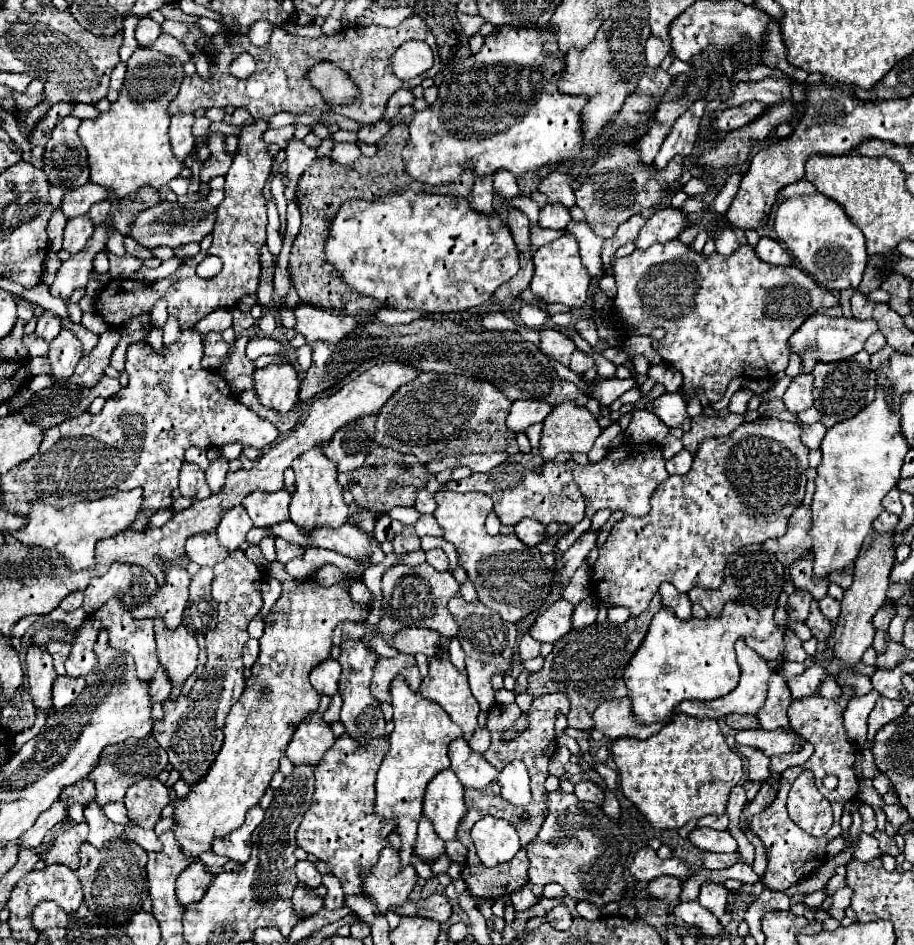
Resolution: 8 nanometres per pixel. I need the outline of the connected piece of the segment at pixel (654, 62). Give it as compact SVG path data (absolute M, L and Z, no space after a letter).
M651 36L645 44L645 56L647 56L647 66L649 68L659 68L659 64L663 62L663 58L667 56L669 48L667 44L663 44L661 40L655 40L655 36Z

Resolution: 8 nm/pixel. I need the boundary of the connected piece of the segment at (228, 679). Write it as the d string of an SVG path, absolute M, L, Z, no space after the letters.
M235 550L227 556L227 560L219 562L215 568L215 578L213 578L213 600L217 602L217 626L213 632L207 632L207 664L203 674L197 678L195 686L191 688L191 692L187 696L179 696L175 702L165 700L165 716L163 720L159 720L153 726L153 736L157 738L157 742L161 744L161 748L167 750L169 754L169 762L173 764L175 770L181 772L183 780L187 784L193 784L195 780L199 780L199 776L203 776L203 772L211 766L211 760L215 760L215 752L219 752L221 744L223 744L223 722L231 710L231 706L241 698L243 690L245 690L245 680L243 680L243 662L241 662L241 650L245 646L245 642L249 640L247 634L247 624L257 616L259 608L261 608L261 592L259 586L263 582L263 574L261 570L247 560L243 550Z

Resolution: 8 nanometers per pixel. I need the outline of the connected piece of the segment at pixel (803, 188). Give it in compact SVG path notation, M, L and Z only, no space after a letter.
M799 180L799 182L795 182L795 184L789 184L789 186L785 186L779 194L787 200L787 198L791 198L791 196L811 196L811 194L815 194L817 190L815 190L815 186L809 182L809 180Z

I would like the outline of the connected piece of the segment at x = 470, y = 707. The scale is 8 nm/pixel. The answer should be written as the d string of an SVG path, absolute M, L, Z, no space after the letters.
M443 652L443 656L439 656L439 660L431 660L429 662L429 674L423 678L421 682L421 696L427 698L427 700L433 700L437 704L443 706L443 710L451 716L451 720L455 724L459 724L463 728L463 738L469 742L475 728L477 728L477 714L479 714L479 704L475 700L475 696L471 694L469 690L469 684L467 684L467 676L465 672L459 672L451 660L449 660L449 654Z

